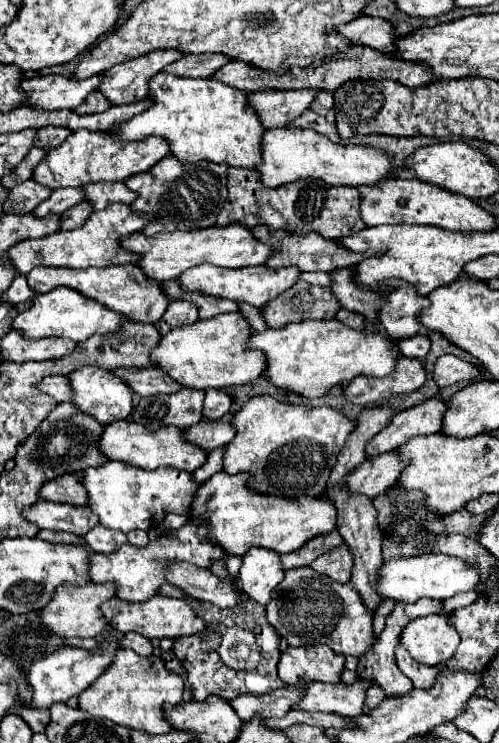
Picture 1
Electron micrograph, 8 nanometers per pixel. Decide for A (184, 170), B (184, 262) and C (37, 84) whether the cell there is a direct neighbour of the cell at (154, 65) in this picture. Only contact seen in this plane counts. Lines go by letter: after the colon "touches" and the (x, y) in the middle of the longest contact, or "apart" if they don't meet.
A: apart
B: apart
C: touches (101, 80)

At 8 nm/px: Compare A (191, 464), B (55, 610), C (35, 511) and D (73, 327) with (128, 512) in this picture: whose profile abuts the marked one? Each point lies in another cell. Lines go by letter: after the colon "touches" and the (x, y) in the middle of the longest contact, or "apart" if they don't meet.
A: touches (150, 469)
B: apart
C: touches (94, 512)
D: apart

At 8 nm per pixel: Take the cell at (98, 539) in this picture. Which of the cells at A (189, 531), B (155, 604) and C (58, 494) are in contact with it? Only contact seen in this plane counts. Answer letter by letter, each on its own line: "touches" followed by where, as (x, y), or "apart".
A: touches (110, 551)
B: apart
C: apart

